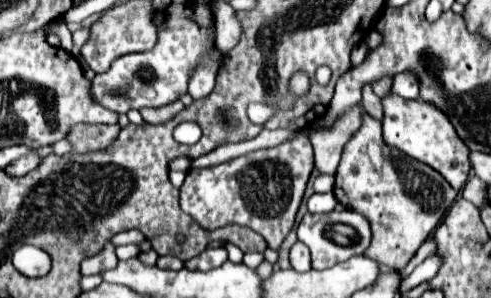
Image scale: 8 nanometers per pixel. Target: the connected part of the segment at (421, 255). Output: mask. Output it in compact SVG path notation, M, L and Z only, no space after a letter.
M429 237L429 239L427 239L427 241L417 249L417 253L413 255L413 259L407 263L407 267L405 267L401 273L407 277L407 275L409 275L409 273L411 273L411 271L413 271L413 269L423 261L423 259L427 259L429 255L433 255L435 249L437 249L437 245L435 245L435 237Z

